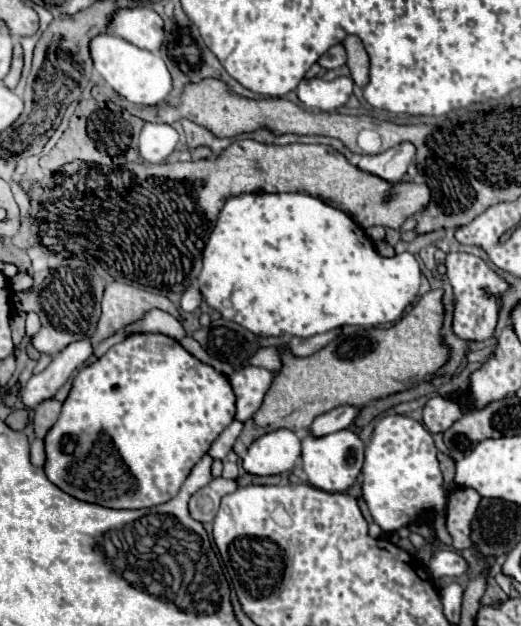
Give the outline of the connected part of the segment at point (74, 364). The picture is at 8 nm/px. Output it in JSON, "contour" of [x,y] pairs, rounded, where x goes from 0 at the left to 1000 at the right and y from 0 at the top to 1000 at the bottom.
{"contour":[[[157,542],[146,548],[134,548],[115,567],[100,573],[100,580],[73,599],[65,599],[46,625],[42,625],[42,644],[46,650],[61,653],[73,644],[100,637],[107,625],[134,605],[134,599],[161,583],[161,577],[177,567],[177,551]]]}

